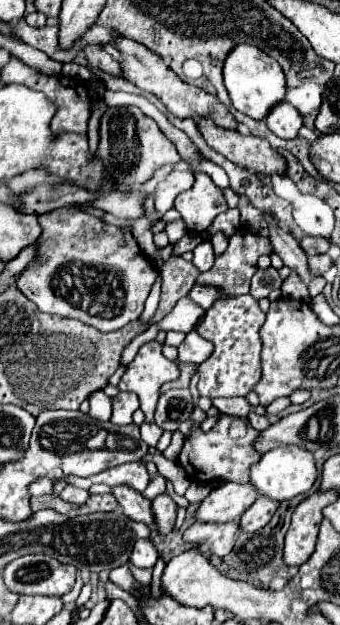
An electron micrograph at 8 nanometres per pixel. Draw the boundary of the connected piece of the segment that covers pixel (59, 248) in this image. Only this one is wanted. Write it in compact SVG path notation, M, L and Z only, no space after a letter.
M73 206L53 210L51 214L39 216L43 234L39 238L37 258L21 274L17 286L19 290L37 304L41 312L75 318L89 324L101 332L119 330L121 326L137 320L143 312L145 300L159 276L157 268L147 260L143 250L137 246L133 234L123 232L119 226L109 226L101 218L81 212Z

